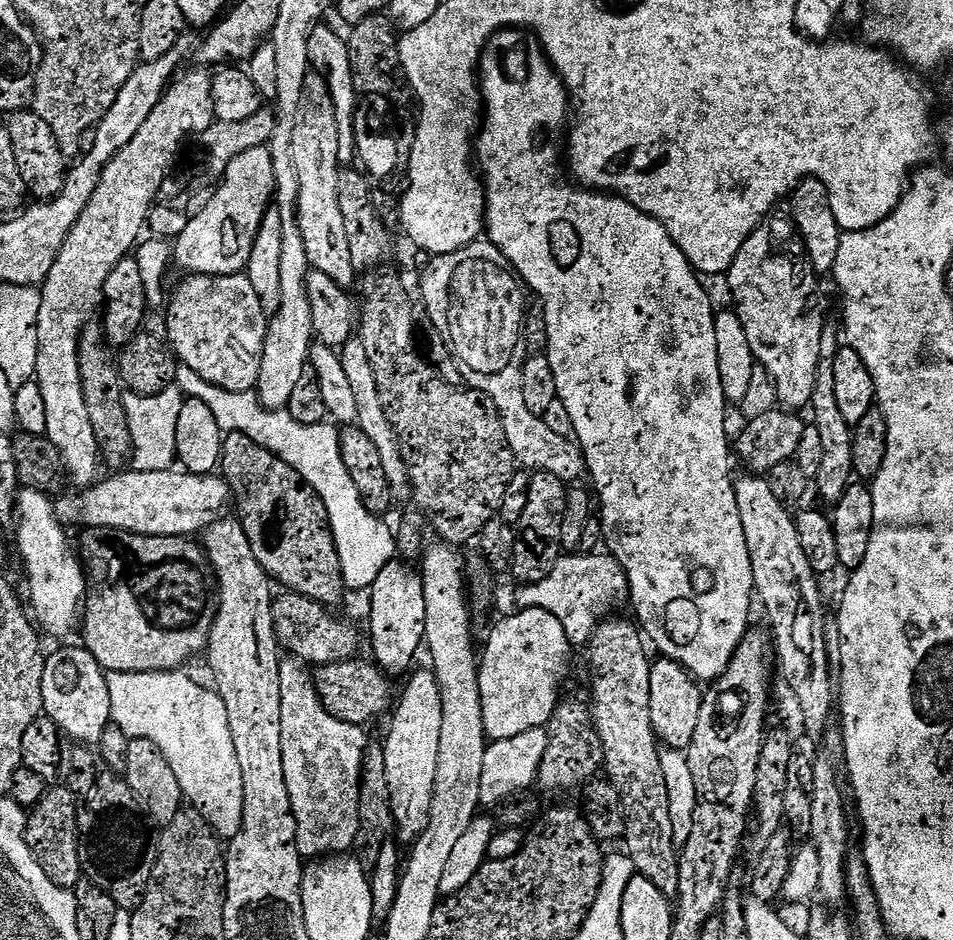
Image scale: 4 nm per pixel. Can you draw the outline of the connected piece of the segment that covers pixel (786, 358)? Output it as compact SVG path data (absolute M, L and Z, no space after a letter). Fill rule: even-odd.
M772 218L763 226L756 228L750 238L738 250L734 262L728 267L726 281L732 291L734 311L745 327L750 350L756 357L759 367L771 374L776 383L777 401L788 410L807 409L812 402L816 375L822 354L822 338L826 321L824 321L824 296L820 293L818 273L808 262L807 255L802 254L800 233L796 231L793 221Z

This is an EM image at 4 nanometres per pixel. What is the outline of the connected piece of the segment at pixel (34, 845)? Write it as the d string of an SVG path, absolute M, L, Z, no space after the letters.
M52 786L47 789L36 807L27 813L26 823L23 825L24 840L30 846L38 866L59 888L75 889L76 883L82 879L80 860L82 861L82 835L80 824L76 821L78 800L67 787Z

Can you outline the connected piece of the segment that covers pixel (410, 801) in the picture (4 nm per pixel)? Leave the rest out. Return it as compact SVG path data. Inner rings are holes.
M431 670L415 672L407 677L404 697L401 700L399 697L390 716L392 729L388 732L388 740L383 741L396 832L401 841L409 842L419 839L428 825L434 798L434 774L438 770L438 738L442 738L442 694L436 674Z

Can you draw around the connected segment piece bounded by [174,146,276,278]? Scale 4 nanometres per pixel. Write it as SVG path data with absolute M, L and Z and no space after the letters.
M270 148L250 149L238 155L230 162L219 184L220 189L210 196L204 209L193 216L186 230L174 240L175 267L185 268L196 278L235 276L247 269L254 238L258 238L264 213L274 200L276 178L272 173Z

